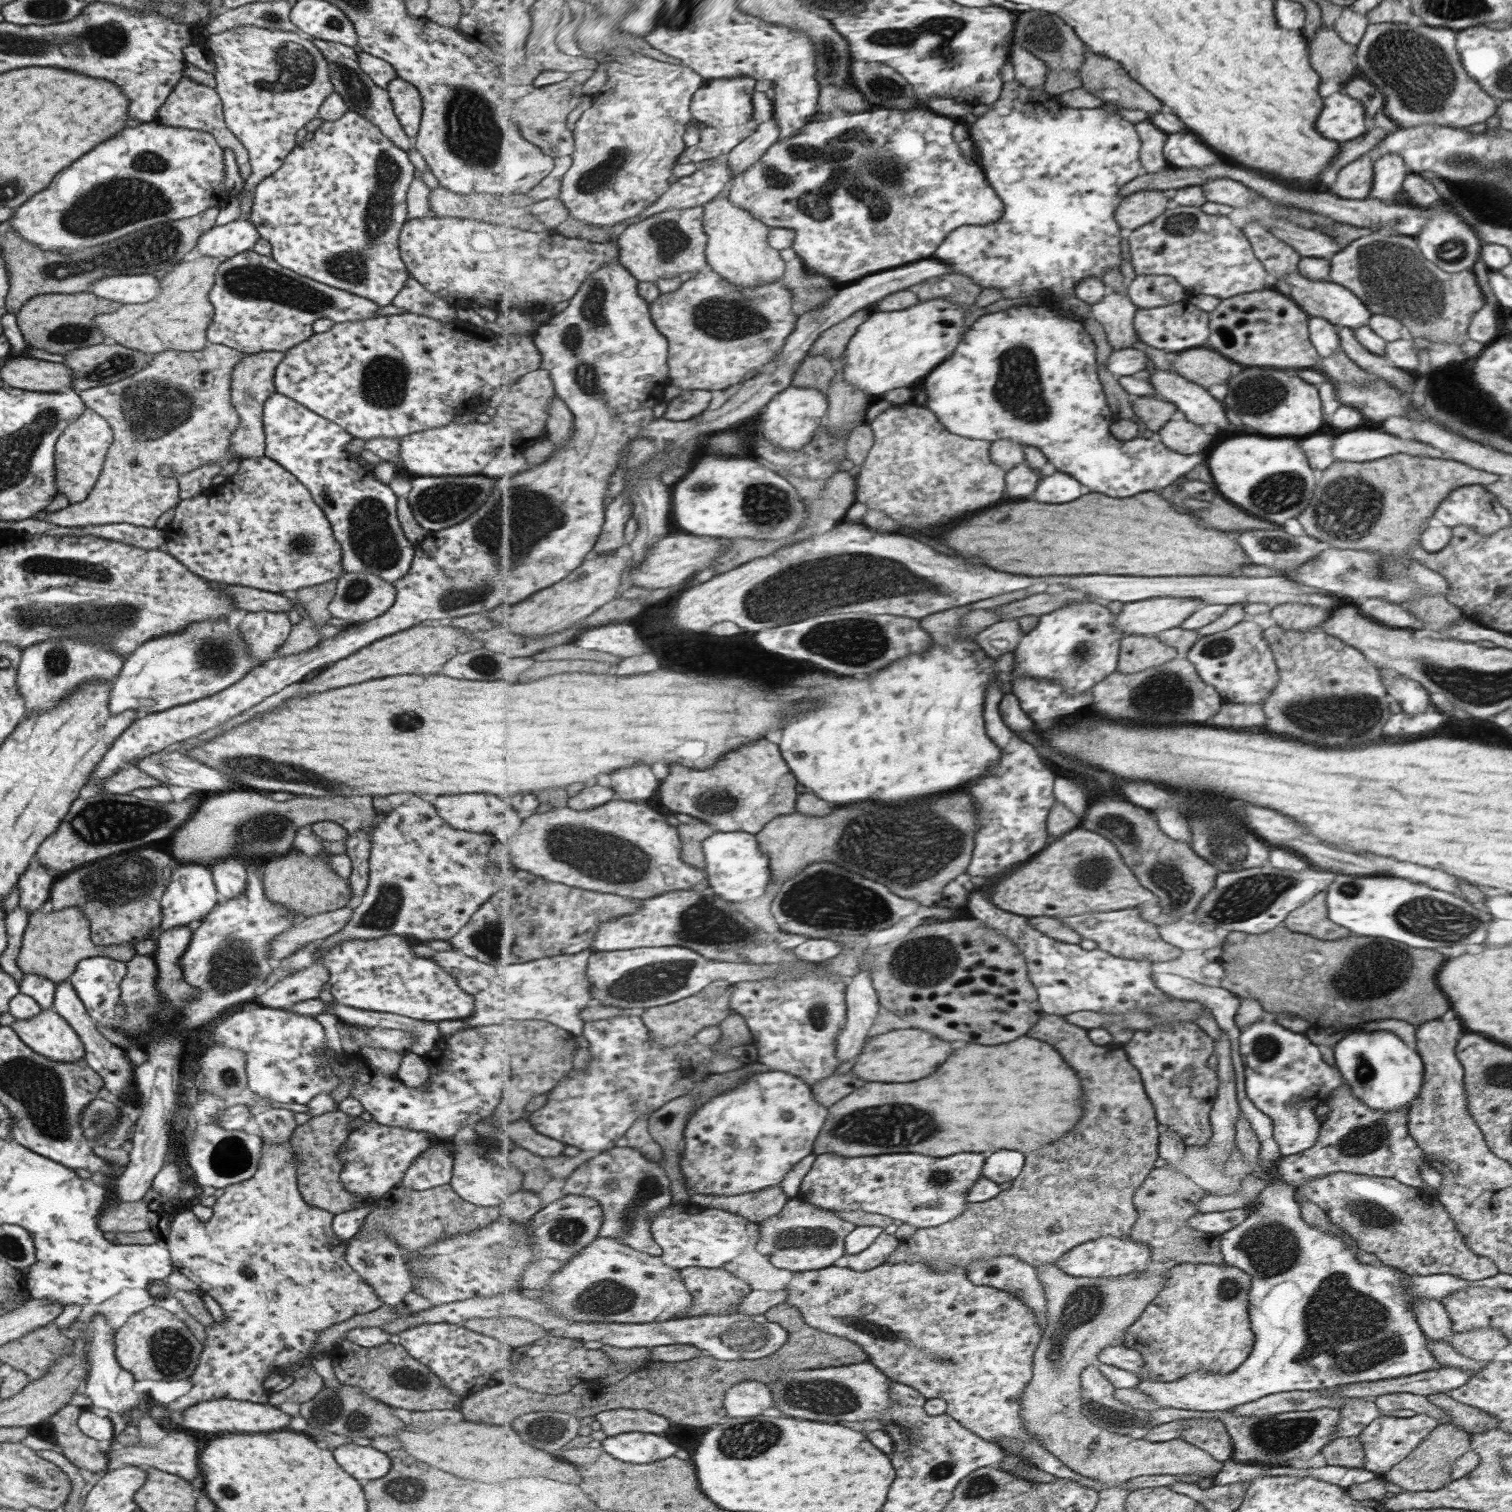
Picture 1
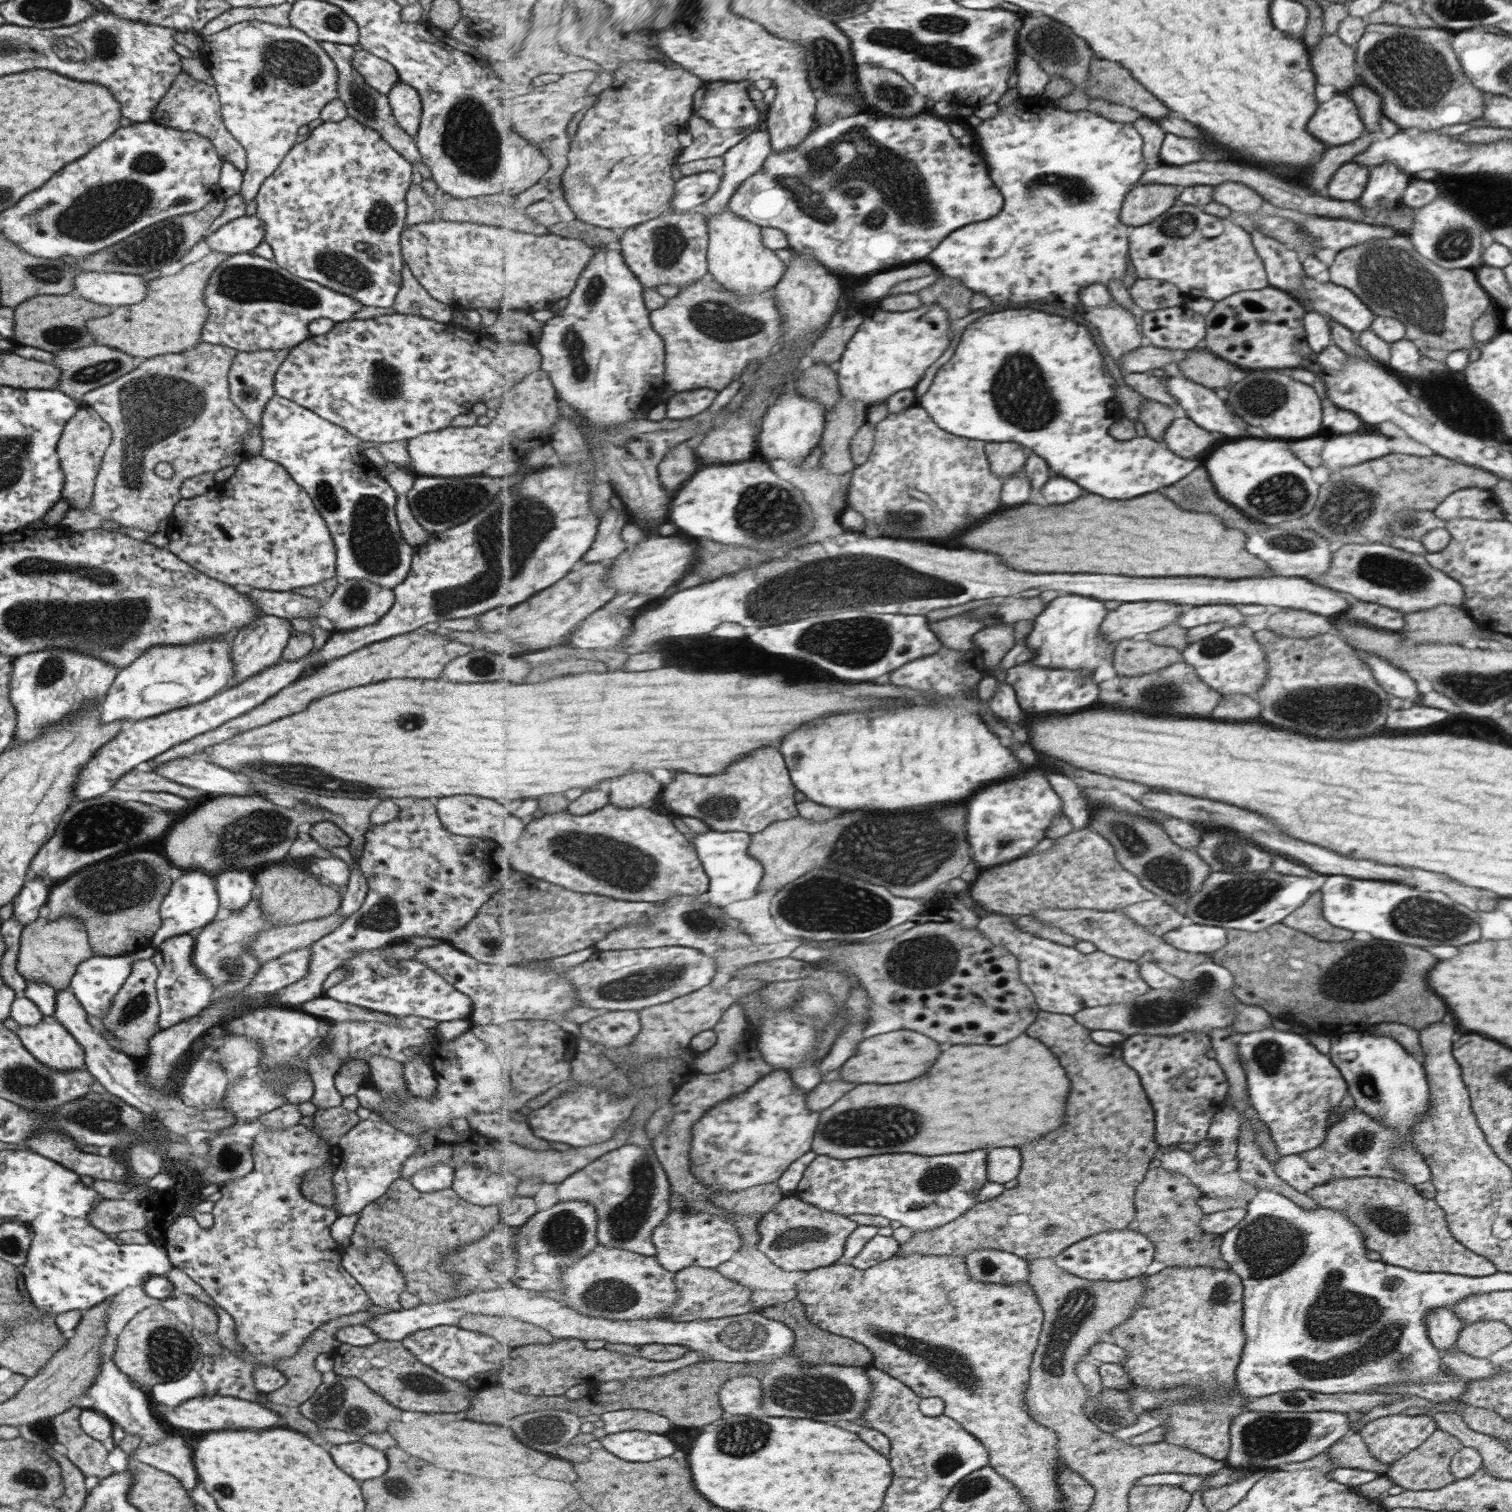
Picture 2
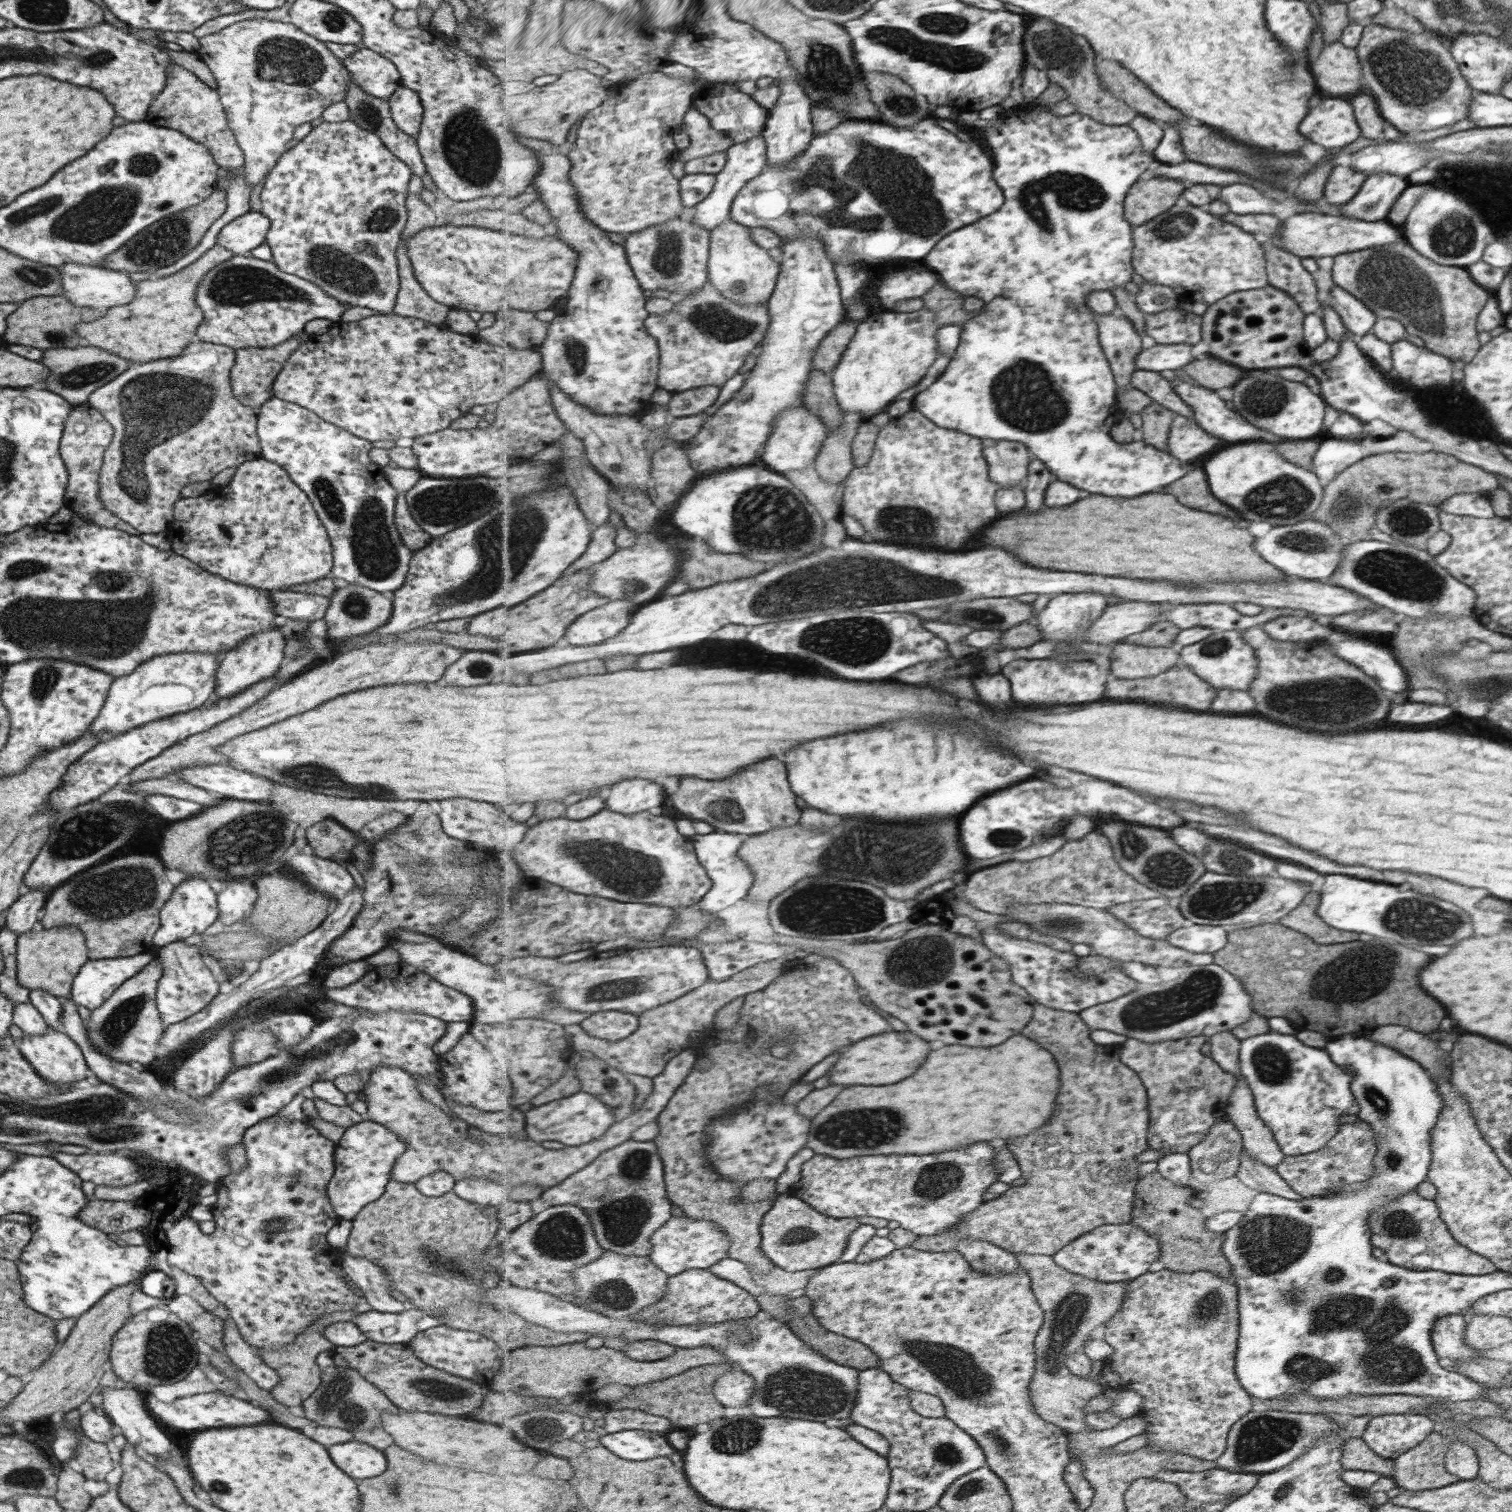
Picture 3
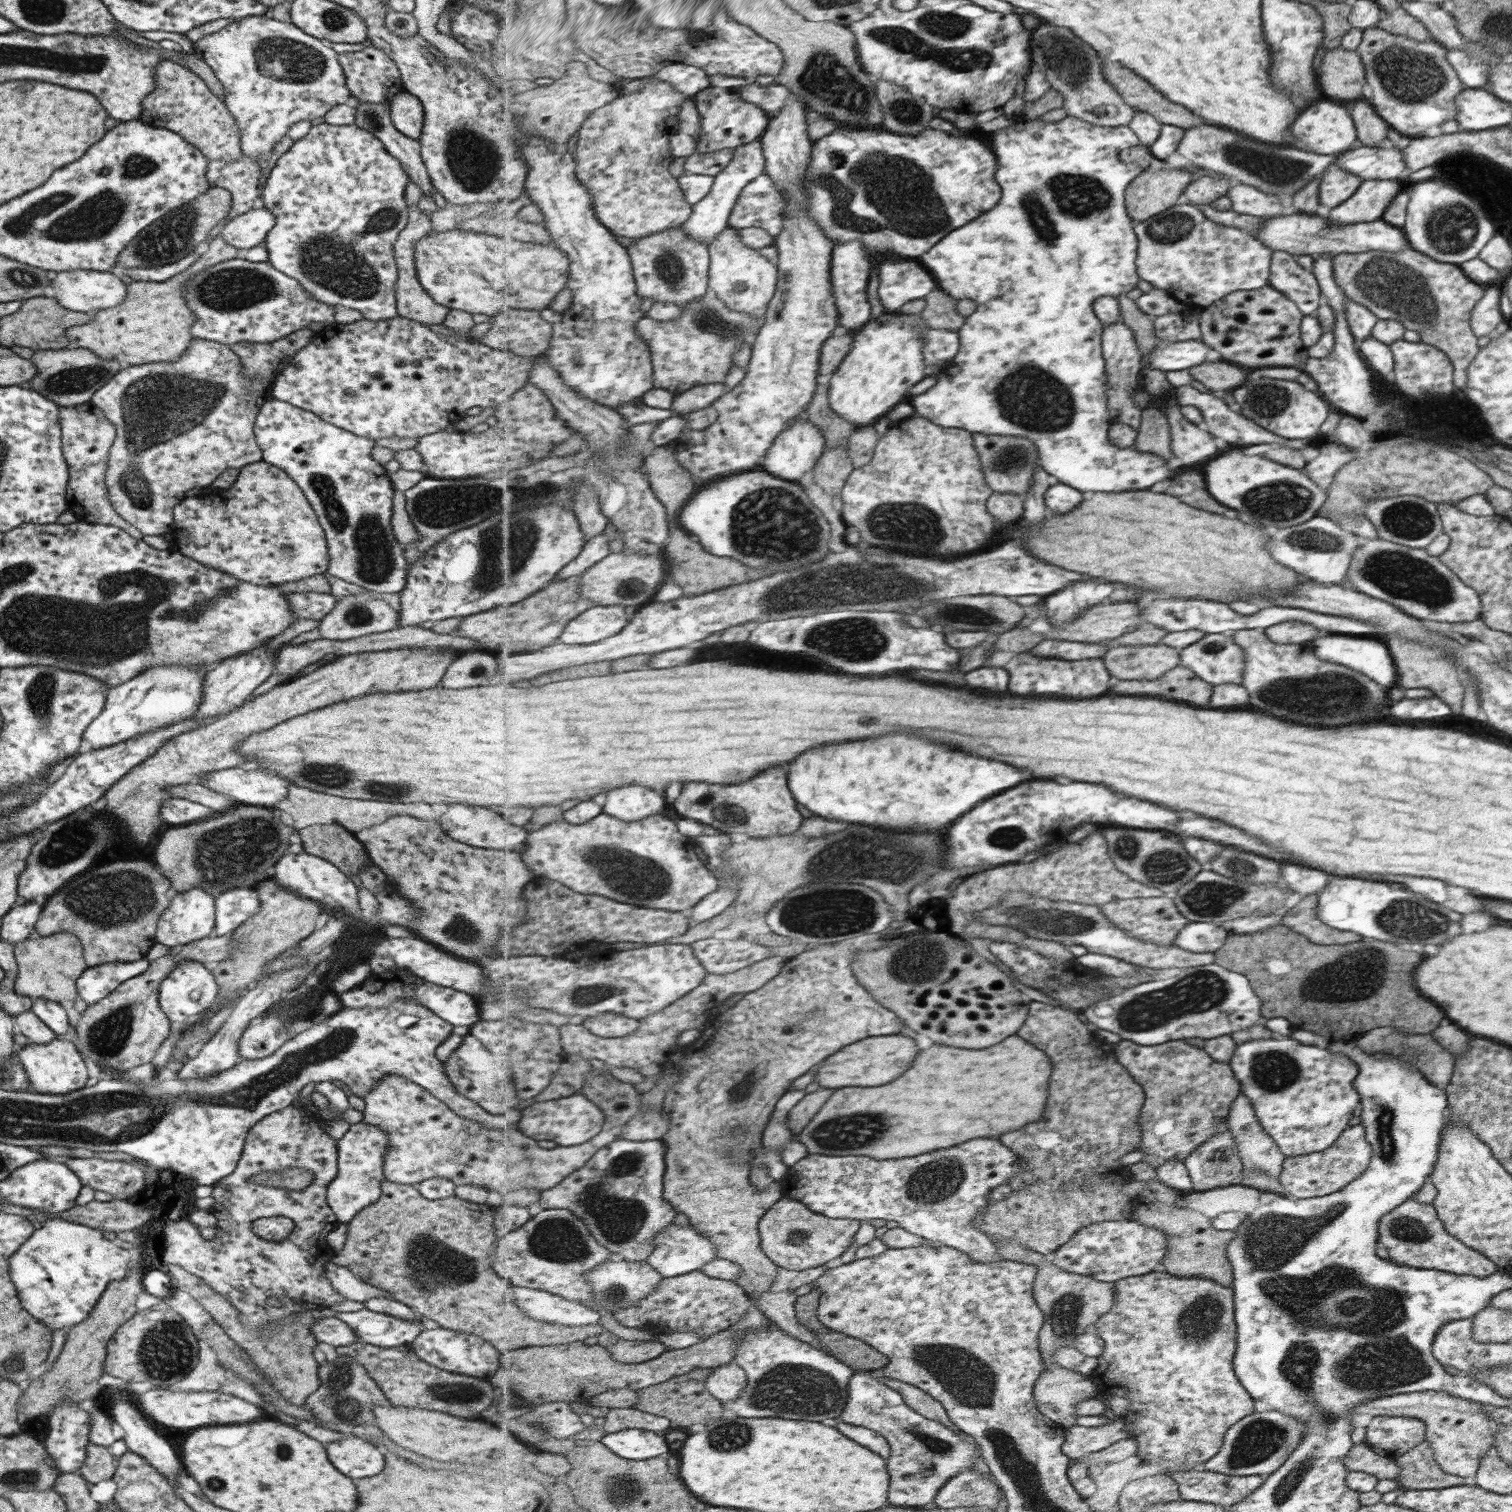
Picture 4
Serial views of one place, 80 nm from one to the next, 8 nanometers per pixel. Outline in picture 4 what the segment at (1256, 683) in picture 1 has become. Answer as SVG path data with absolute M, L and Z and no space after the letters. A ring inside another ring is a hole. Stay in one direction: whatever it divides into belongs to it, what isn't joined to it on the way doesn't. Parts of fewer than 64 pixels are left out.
M1231 632L1206 634L1193 643L1181 649L1181 662L1183 666L1189 666L1199 678L1205 678L1209 684L1241 684L1241 675L1245 669L1244 650L1237 644L1233 644Z

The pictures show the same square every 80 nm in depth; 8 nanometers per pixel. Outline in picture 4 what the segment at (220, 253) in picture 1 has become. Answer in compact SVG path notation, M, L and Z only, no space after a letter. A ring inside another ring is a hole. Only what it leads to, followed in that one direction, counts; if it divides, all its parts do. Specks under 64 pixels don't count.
M249 209L225 223L219 235L229 246L247 250L262 244L273 225L274 216L267 209Z

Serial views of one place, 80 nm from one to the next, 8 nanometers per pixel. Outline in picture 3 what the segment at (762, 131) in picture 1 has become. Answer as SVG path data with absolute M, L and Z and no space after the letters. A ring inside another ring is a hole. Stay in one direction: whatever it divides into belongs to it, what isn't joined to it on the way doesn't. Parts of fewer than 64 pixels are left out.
M763 134L751 141L735 144L727 151L727 164L723 171L717 175L717 184L713 193L704 202L699 203L691 212L690 216L698 225L706 228L709 232L723 224L732 214L735 198L741 189L753 178L763 174L763 170L768 166L767 142Z

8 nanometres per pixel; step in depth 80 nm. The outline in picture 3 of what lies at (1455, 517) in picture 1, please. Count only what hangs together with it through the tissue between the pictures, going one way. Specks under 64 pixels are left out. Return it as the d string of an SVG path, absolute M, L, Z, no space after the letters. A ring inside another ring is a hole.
M1488 492L1458 494L1440 502L1437 512L1448 511L1449 514L1473 518L1493 518L1494 512L1488 495Z

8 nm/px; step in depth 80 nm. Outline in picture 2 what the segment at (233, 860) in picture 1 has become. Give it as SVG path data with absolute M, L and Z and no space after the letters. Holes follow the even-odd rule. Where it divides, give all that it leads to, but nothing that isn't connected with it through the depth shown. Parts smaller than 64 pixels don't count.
M225 869L213 874L214 888L221 908L240 909L257 891L252 873L239 869Z

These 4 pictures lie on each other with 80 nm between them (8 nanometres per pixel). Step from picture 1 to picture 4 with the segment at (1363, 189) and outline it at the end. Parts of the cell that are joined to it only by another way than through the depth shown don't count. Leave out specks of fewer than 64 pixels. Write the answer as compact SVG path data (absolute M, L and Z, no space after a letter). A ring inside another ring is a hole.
M1333 163L1320 176L1317 202L1331 209L1341 202L1348 201L1349 196L1356 193L1357 186L1360 186L1362 181L1357 175L1348 174Z

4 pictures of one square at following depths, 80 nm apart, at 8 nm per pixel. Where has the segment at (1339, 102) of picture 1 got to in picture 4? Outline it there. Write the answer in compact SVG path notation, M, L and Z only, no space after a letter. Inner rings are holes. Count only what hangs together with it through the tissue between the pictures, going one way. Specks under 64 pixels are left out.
M1317 102L1317 104L1309 106L1305 110L1305 114L1301 114L1301 118L1297 118L1297 126L1293 126L1293 138L1301 140L1305 144L1305 148L1315 154L1341 153L1345 151L1345 148L1350 148L1349 144L1355 140L1354 124L1341 104Z

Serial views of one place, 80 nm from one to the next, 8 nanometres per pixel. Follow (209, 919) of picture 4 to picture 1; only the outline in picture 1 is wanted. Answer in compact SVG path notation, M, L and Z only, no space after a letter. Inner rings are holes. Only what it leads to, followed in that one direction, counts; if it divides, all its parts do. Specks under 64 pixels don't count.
M178 863L170 874L169 884L160 898L160 932L172 926L183 926L201 920L215 905L219 904L215 896L214 883L210 869L202 864Z

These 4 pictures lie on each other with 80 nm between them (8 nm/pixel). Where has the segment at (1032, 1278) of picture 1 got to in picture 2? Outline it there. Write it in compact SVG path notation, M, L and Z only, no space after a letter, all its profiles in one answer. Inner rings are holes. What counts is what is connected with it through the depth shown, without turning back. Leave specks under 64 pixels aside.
M982 1248L968 1254L966 1262L968 1271L977 1282L1029 1282L1029 1264L1017 1254Z

